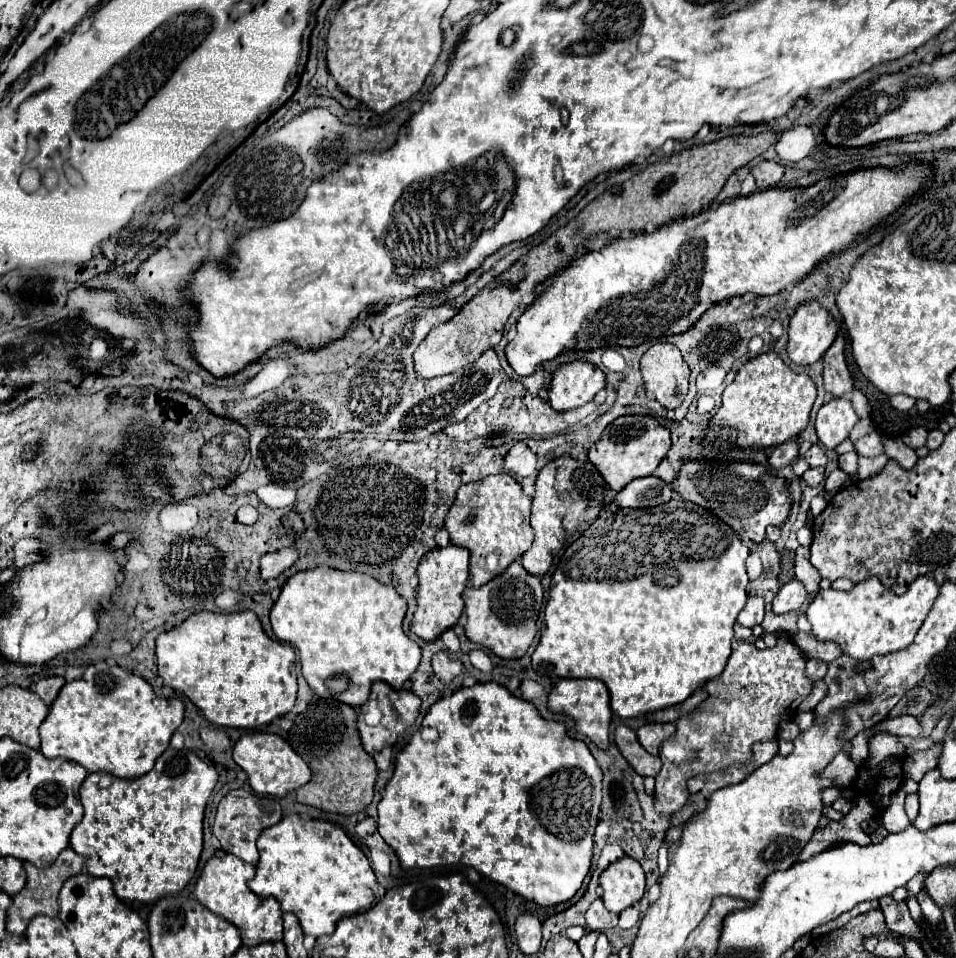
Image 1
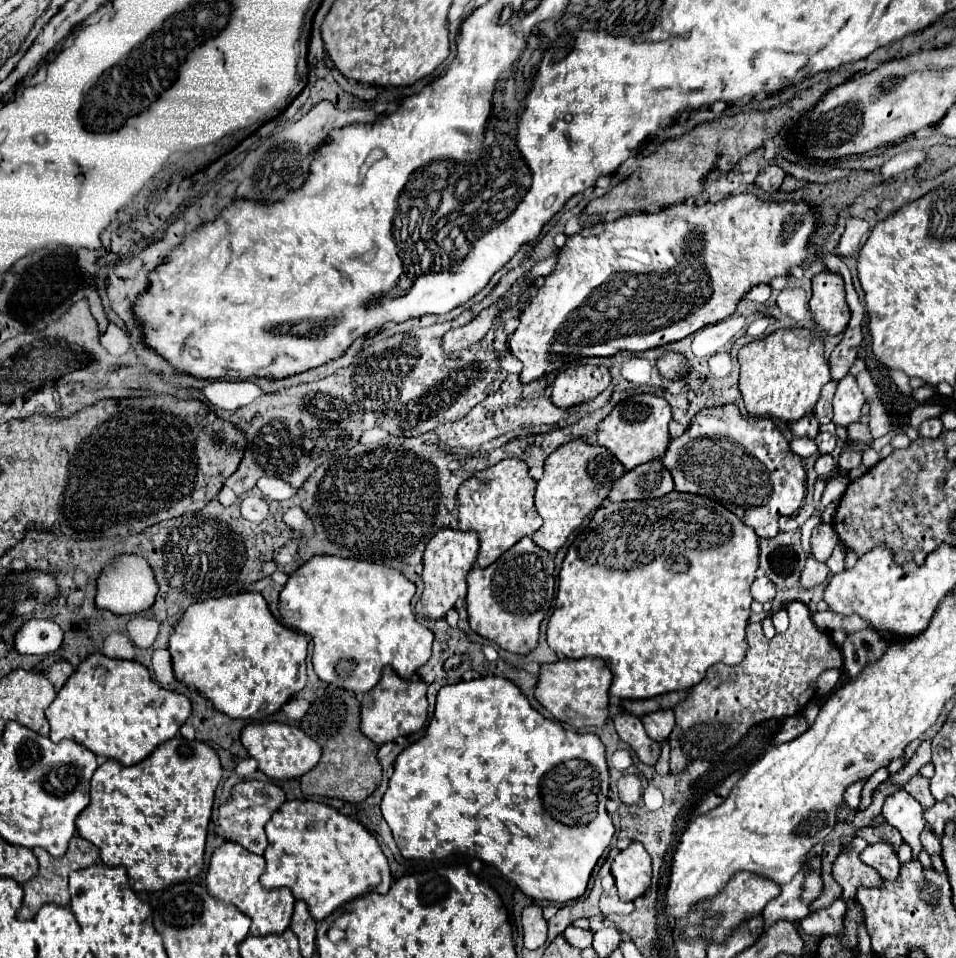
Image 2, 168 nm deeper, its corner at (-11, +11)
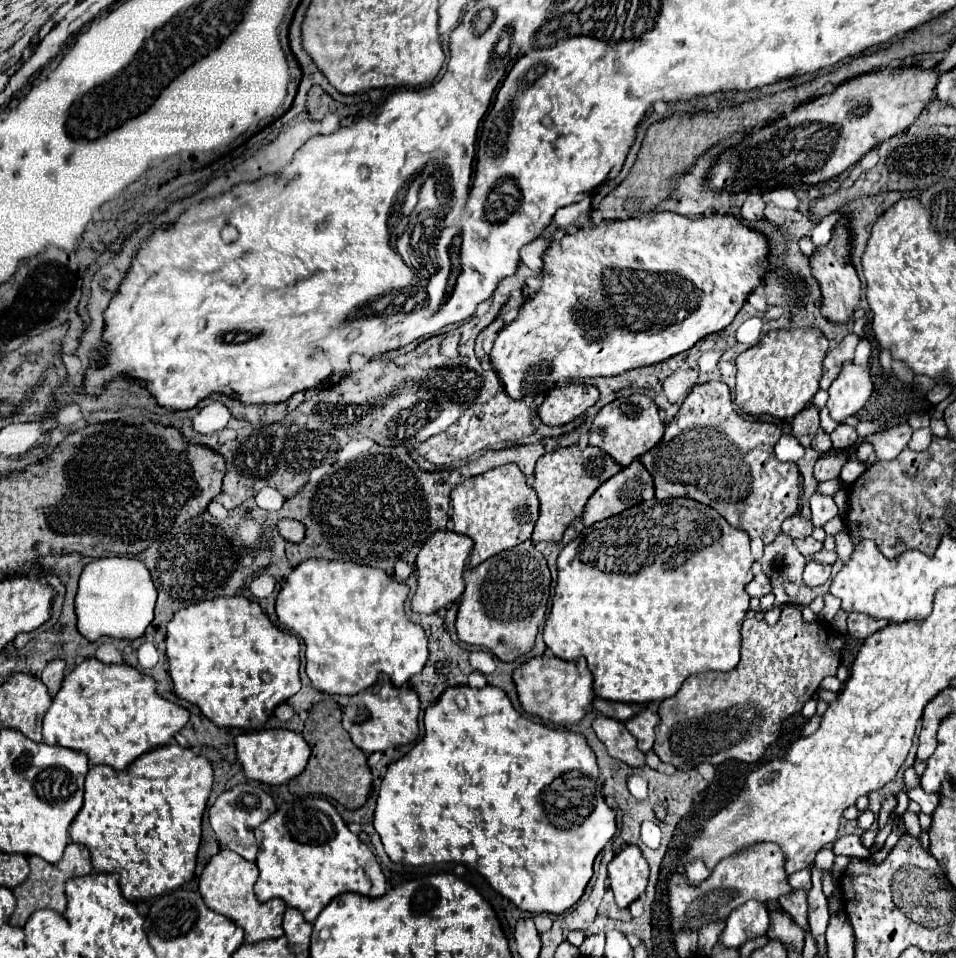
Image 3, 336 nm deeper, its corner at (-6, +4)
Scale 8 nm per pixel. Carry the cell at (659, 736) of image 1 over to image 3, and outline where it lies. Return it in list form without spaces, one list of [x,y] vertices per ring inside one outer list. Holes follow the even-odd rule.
[[[645,710],[635,718],[625,722],[627,730],[637,738],[637,744],[643,752],[649,752],[655,744],[655,728],[659,726],[659,714],[653,710]]]

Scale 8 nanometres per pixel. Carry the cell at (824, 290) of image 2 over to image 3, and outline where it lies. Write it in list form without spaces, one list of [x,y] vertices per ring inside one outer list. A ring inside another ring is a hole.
[[[841,218],[835,226],[835,234],[831,238],[831,242],[823,248],[819,248],[813,256],[811,256],[811,270],[815,280],[821,286],[821,304],[823,304],[823,316],[833,322],[833,324],[847,324],[847,320],[851,318],[853,310],[859,306],[859,278],[855,268],[847,262],[849,256],[849,234],[845,228],[845,220]]]

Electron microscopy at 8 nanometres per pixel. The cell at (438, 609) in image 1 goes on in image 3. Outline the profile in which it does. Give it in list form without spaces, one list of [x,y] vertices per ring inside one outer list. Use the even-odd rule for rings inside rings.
[[[435,532],[419,550],[417,554],[417,592],[413,596],[411,602],[411,610],[415,614],[435,614],[443,608],[449,608],[451,604],[455,604],[463,590],[465,590],[465,582],[463,582],[463,570],[465,570],[465,562],[471,554],[473,548],[473,540],[463,536],[463,534],[455,534],[455,532]]]

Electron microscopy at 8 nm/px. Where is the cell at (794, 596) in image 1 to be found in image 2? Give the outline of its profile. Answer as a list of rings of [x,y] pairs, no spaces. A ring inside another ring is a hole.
[[[808,557],[806,567],[804,567],[804,573],[802,573],[802,577],[800,577],[800,585],[802,585],[804,589],[812,589],[812,587],[820,585],[828,575],[830,575],[830,569],[828,569],[826,563],[816,561],[814,557]]]

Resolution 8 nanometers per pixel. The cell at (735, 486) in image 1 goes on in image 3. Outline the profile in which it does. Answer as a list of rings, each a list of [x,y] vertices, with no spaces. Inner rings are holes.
[[[707,382],[697,384],[683,402],[677,418],[667,424],[663,440],[641,456],[643,466],[655,480],[657,500],[667,498],[693,498],[701,504],[715,508],[731,526],[745,530],[751,538],[761,538],[763,544],[771,544],[781,534],[781,524],[799,510],[799,484],[801,474],[797,464],[779,462],[773,446],[781,438],[781,428],[773,422],[743,420],[733,408],[733,400],[727,384]]]

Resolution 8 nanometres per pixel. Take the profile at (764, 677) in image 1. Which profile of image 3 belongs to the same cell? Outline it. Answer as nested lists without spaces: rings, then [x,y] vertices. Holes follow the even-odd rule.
[[[785,606],[775,626],[753,616],[745,618],[741,628],[743,650],[737,668],[689,676],[673,698],[661,702],[661,724],[653,746],[661,762],[679,770],[691,770],[701,762],[719,764],[719,760],[729,758],[743,762],[761,760],[767,746],[777,740],[781,722],[801,712],[825,676],[837,674],[844,644],[835,630],[831,632],[829,626],[821,624],[827,622],[805,622],[797,606]]]

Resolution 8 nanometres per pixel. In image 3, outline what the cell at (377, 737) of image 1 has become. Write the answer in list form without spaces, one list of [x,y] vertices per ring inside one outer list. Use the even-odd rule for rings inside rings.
[[[379,674],[373,692],[367,688],[349,698],[349,704],[343,708],[343,728],[349,732],[355,746],[359,746],[365,754],[373,754],[377,750],[385,752],[387,748],[413,742],[419,736],[417,716],[419,696],[415,696],[415,690],[409,686],[397,688],[389,682],[387,674]]]

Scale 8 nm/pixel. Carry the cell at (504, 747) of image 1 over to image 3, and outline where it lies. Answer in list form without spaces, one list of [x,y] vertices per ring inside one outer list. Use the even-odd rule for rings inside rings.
[[[471,686],[447,688],[447,692],[443,692],[443,696],[439,696],[439,700],[435,700],[433,704],[427,706],[423,722],[425,722],[425,736],[415,744],[415,748],[409,754],[405,754],[401,760],[397,760],[389,766],[389,770],[383,778],[381,790],[379,790],[373,826],[381,836],[381,842],[385,846],[387,856],[393,862],[411,864],[411,866],[439,864],[439,862],[467,864],[467,866],[479,870],[479,874],[483,874],[487,878],[487,882],[493,886],[495,892],[509,898],[521,910],[529,910],[533,914],[541,914],[541,912],[563,914],[565,910],[569,910],[581,898],[581,894],[593,874],[595,856],[613,838],[613,834],[617,830],[615,812],[603,800],[595,752],[587,744],[585,736],[575,734],[575,732],[567,732],[567,730],[547,728],[543,724],[537,724],[533,720],[523,718],[513,708],[507,694],[495,686],[485,686],[481,690],[471,688]]]

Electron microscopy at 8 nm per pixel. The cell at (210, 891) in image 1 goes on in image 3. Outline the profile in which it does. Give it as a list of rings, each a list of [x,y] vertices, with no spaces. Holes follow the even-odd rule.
[[[221,850],[215,854],[209,864],[205,866],[201,878],[199,878],[199,892],[205,900],[205,904],[231,918],[235,924],[239,924],[245,930],[245,942],[259,942],[267,938],[281,938],[283,936],[283,912],[285,912],[285,902],[279,898],[273,898],[269,902],[259,902],[253,884],[257,880],[257,864],[247,862],[239,854],[231,850]]]

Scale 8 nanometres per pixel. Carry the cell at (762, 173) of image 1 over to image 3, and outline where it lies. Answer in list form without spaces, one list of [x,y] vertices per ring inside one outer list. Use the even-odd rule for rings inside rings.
[[[749,192],[743,206],[741,206],[741,216],[745,220],[755,220],[755,218],[763,218],[763,208],[765,208],[765,200],[763,200],[763,192]]]

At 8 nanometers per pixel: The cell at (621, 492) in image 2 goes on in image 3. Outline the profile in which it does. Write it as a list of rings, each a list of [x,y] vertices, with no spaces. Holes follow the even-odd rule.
[[[639,460],[631,462],[619,474],[609,478],[605,484],[597,488],[597,492],[589,498],[583,520],[587,526],[615,516],[639,502],[655,498],[655,484],[647,468]]]

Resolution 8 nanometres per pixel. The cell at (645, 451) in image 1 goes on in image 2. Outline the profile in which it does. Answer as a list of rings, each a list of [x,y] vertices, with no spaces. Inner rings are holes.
[[[632,395],[624,401],[620,401],[596,427],[598,443],[606,449],[610,449],[616,459],[626,467],[634,469],[636,465],[642,465],[644,461],[660,459],[670,443],[668,423],[672,419],[672,411],[666,399],[658,395]]]

